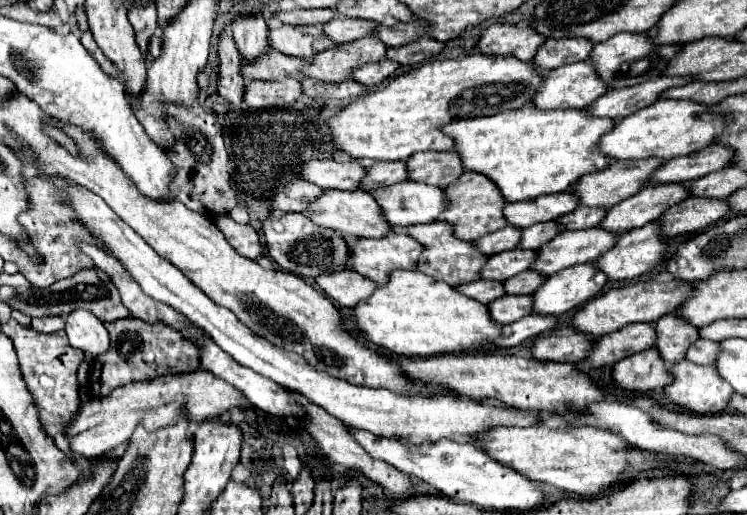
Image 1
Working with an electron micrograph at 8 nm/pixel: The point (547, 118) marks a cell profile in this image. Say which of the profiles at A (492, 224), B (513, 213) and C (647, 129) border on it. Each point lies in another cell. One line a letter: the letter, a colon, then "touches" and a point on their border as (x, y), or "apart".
A: touches (491, 182)
B: touches (537, 197)
C: touches (599, 141)

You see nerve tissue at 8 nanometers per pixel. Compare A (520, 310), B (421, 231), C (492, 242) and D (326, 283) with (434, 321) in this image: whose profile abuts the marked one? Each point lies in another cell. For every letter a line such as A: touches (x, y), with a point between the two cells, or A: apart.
A: touches (491, 317)
B: touches (436, 278)
C: apart
D: touches (366, 298)

